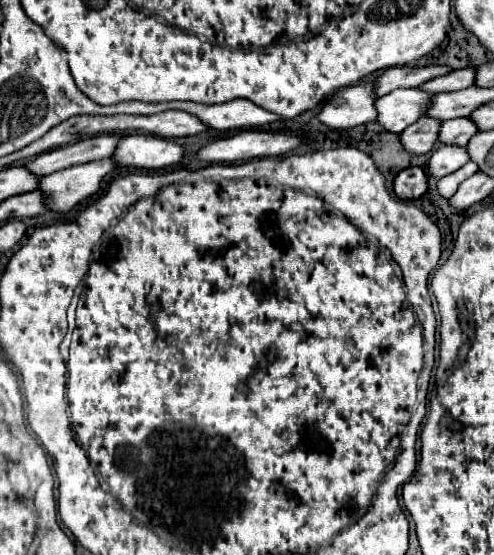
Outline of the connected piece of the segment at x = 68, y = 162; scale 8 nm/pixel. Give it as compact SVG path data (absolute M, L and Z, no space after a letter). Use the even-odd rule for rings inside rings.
M97 134L97 136L89 136L89 138L81 138L75 144L51 150L47 154L37 156L35 160L27 162L25 166L39 176L47 176L53 174L57 170L75 166L75 164L85 164L85 162L93 162L93 160L101 160L101 158L109 158L109 154L113 154L113 146L117 146L117 134Z

